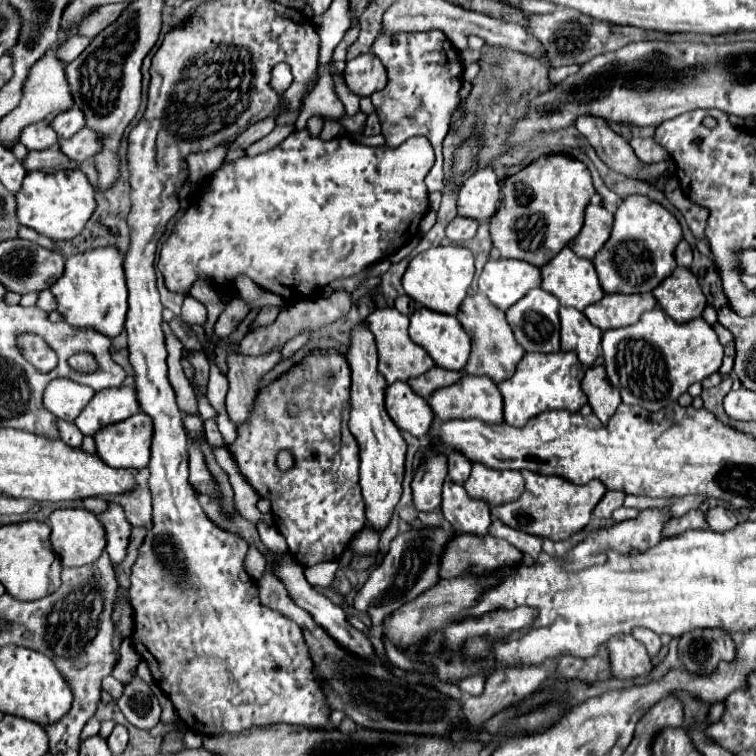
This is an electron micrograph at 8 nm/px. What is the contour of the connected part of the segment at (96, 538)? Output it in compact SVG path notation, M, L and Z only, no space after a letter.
M56 509L50 513L48 517L50 521L50 541L54 551L60 555L62 567L80 567L80 565L88 565L94 563L104 547L106 547L106 539L104 539L104 527L100 525L100 521L86 509Z

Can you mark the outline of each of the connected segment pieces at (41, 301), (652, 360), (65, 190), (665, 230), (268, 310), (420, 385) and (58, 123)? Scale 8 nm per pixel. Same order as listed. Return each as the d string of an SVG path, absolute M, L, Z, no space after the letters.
M44 289L42 293L40 293L40 297L38 297L38 301L36 301L36 305L40 307L40 309L44 309L44 311L56 311L58 309L58 301L56 301L56 297L50 293L50 289Z
M656 307L642 315L634 327L606 331L602 335L602 357L608 379L620 391L626 405L658 411L674 403L692 383L716 373L722 365L724 351L718 335L702 317L688 323L676 323Z
M30 171L24 177L22 191L18 191L16 201L20 225L34 229L52 241L68 241L80 235L96 209L94 187L82 171Z
M626 197L614 213L614 227L610 239L594 257L594 267L600 285L606 293L646 293L658 287L676 267L674 249L682 239L682 229L676 217L660 203L644 197Z
M264 307L258 313L258 317L256 317L256 321L252 325L270 325L270 323L276 321L276 317L278 317L278 309L276 307Z
M432 367L430 371L422 373L420 377L410 379L408 385L410 385L418 395L422 395L424 399L428 399L428 397L432 395L432 391L436 391L436 389L440 389L440 387L446 387L446 385L450 385L450 383L454 383L454 381L458 381L460 375L462 375L460 371L446 371L446 369L442 369L442 367Z
M74 105L70 111L54 117L52 123L54 123L54 129L58 131L60 139L70 139L72 135L76 135L86 125L82 109L78 105Z

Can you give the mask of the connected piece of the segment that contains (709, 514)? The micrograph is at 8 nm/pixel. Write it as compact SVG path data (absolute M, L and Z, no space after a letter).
M718 505L718 507L712 507L706 511L706 523L712 531L728 531L728 529L736 527L738 517L730 509Z

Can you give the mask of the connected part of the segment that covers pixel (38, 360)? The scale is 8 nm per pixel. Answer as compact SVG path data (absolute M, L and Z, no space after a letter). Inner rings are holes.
M32 333L18 335L18 349L22 357L42 373L48 373L56 367L56 353L48 347L48 343L40 335Z

